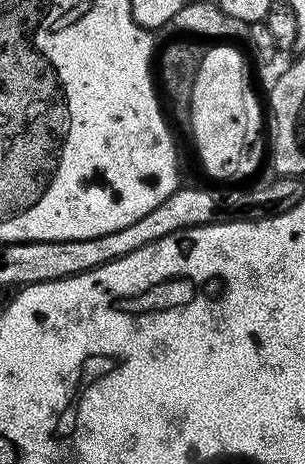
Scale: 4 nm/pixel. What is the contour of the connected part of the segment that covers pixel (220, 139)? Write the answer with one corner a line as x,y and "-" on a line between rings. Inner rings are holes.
209,47
205,52
203,61
199,65
199,77
196,86
196,99
193,99
193,119
196,120
197,139
200,139
201,154
204,158
200,161
200,166
205,168
207,174
219,181
229,181
229,165
227,165
227,155
231,155
231,135
237,131
237,121
231,109
231,85
255,85
249,74
249,67
245,64
245,59
233,47

